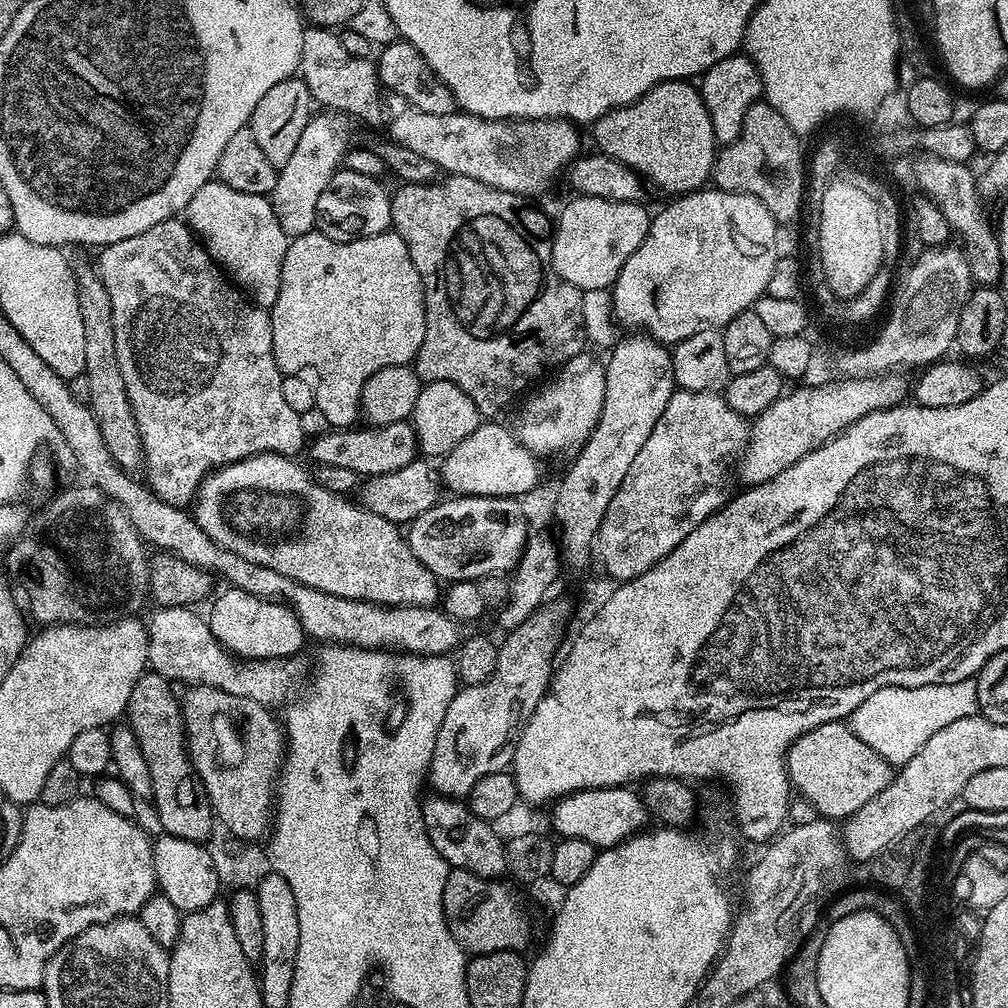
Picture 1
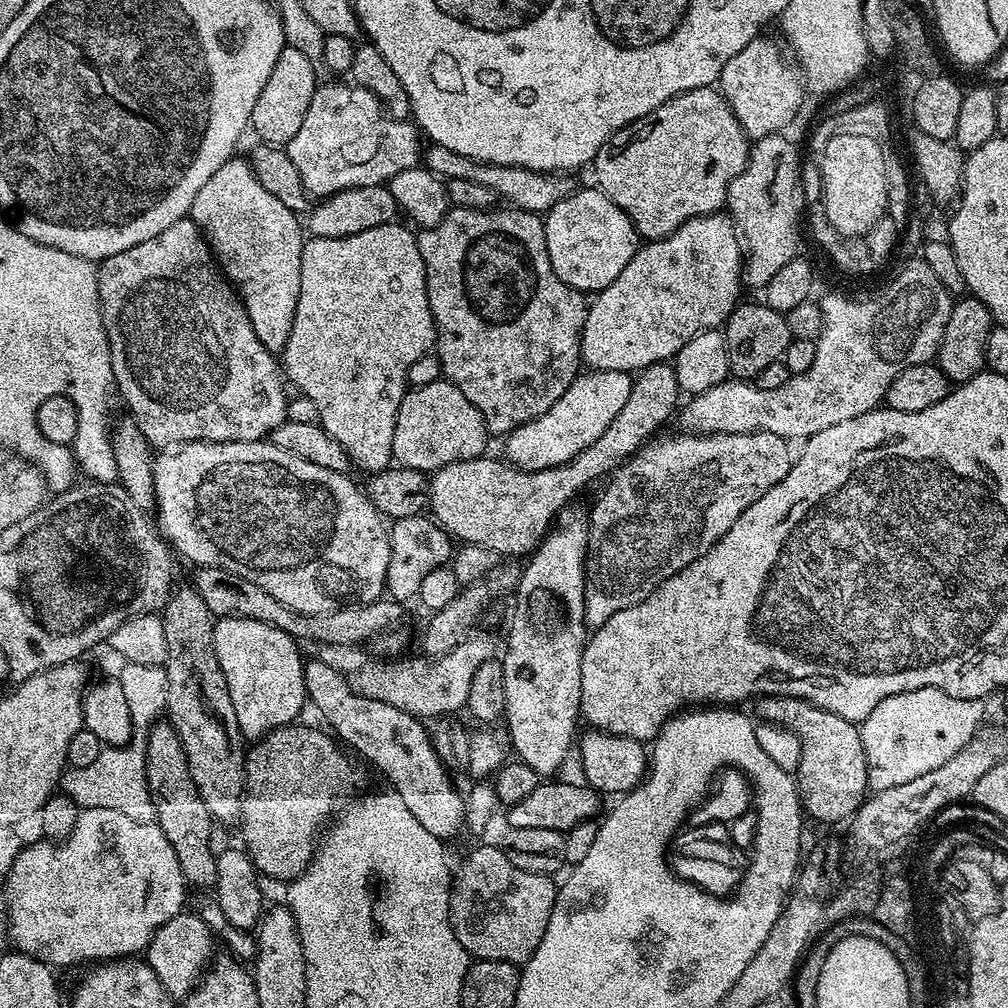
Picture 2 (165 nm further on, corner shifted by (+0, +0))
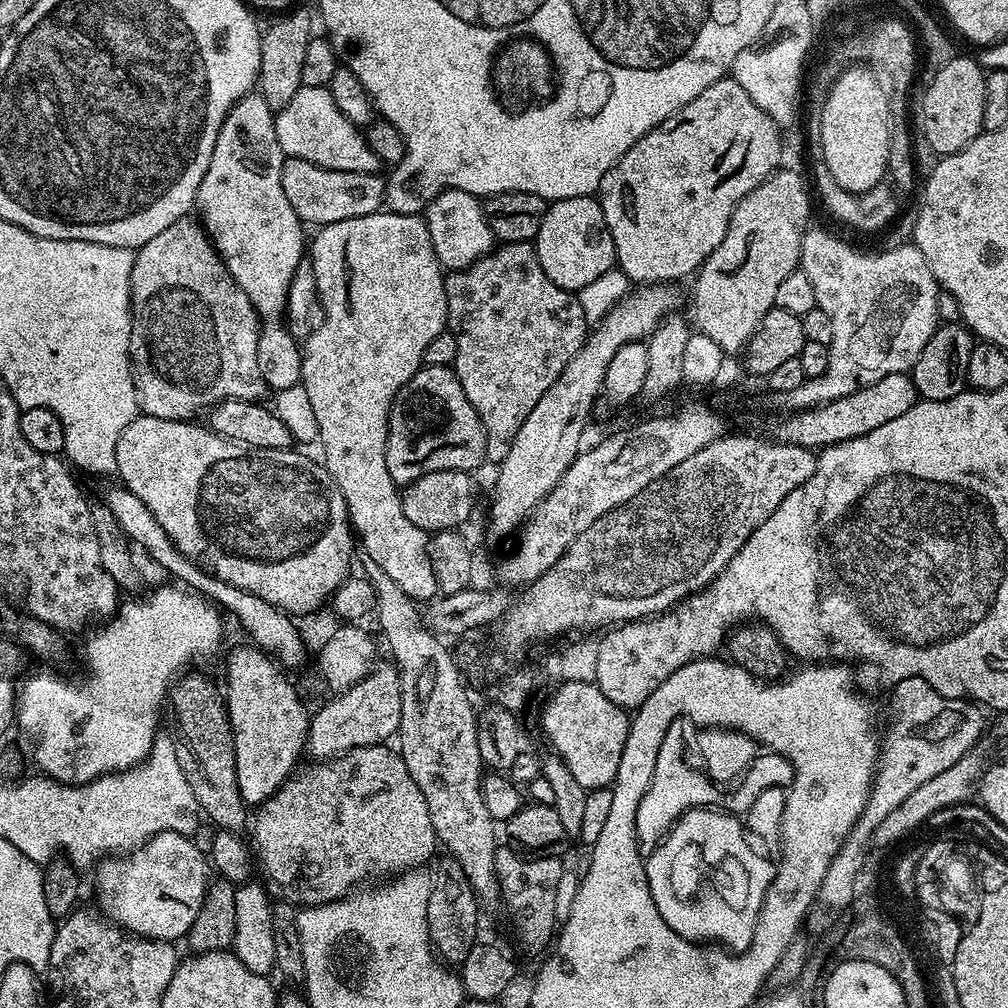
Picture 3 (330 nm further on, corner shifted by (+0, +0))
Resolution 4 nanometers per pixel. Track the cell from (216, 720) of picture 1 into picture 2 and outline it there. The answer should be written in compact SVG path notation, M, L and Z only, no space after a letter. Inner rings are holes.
M304 722L288 724L247 749L246 795L238 829L260 876L287 882L300 877L312 861L326 825L357 795L357 761L320 728L307 728Z

